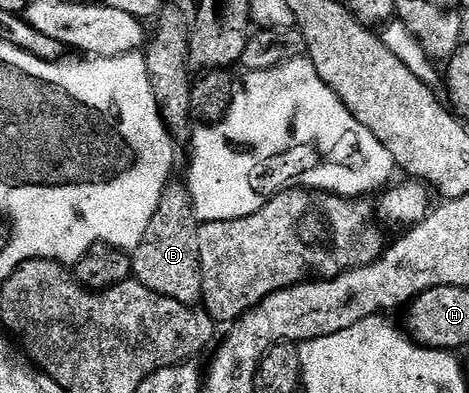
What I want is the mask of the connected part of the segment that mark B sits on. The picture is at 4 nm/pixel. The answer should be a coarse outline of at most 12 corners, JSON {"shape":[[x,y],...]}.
{"shape":[[167,184],[132,252],[139,284],[197,305],[198,230],[190,189]]}

